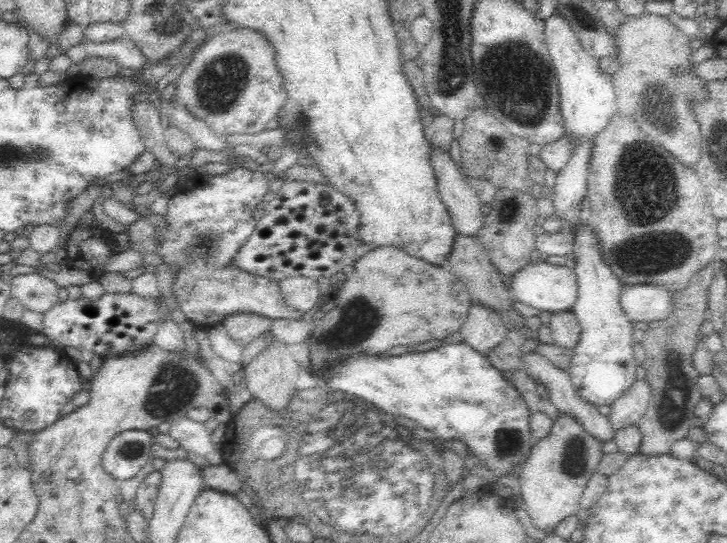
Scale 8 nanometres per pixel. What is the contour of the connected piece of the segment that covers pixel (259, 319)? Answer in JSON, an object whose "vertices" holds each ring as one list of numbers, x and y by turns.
{"vertices":[[238,312,230,314,222,320,221,324,226,328,227,333,239,345,244,347,254,338,258,338,262,332,269,330,272,319,259,314,250,314,249,312]]}

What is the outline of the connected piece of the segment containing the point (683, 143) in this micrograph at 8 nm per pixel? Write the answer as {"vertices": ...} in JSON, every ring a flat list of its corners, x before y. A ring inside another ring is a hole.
{"vertices":[[645,12,638,18,628,17,616,32,619,66,611,72,611,77,617,112,631,116,650,140,666,149,684,167,694,169,701,155,702,137,689,101,704,101,707,89,690,67,690,43,666,16],[672,70,679,73,672,75]]}

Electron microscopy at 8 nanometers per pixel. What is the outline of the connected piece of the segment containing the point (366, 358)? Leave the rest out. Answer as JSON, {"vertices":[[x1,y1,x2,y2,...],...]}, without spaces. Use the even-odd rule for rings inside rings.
{"vertices":[[444,343,442,346,428,350,425,352,410,352,410,354,402,354,400,356,392,356,387,354,366,354,365,352,358,352,358,354,352,354,352,356,346,356,346,358,340,358,340,360,330,360,326,364,322,364,322,376,319,377,319,384,323,383,325,386,334,391,344,392,346,394,354,395,364,402,368,401,370,404,375,405,378,408,382,408,384,412,392,414,392,416,400,416,404,420,410,420,410,424,414,426,420,426,424,429,432,431,436,434,436,437,444,439,445,441,458,440,470,449,470,453,473,453,488,467,488,470,494,472,496,475,503,473,510,473,514,471,519,465,523,464,523,461,527,460,535,440,532,439,532,433,528,426,528,416,531,412,528,409,524,400,520,397,520,393,516,391,516,388,508,381,506,381,500,371,495,369,486,355,482,355,476,352,472,347,466,343,448,344]]}

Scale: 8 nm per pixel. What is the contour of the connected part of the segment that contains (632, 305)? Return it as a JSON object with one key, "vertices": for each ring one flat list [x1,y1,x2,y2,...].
{"vertices":[[659,284,623,285,621,307,629,321,663,321,672,312,674,291]]}

